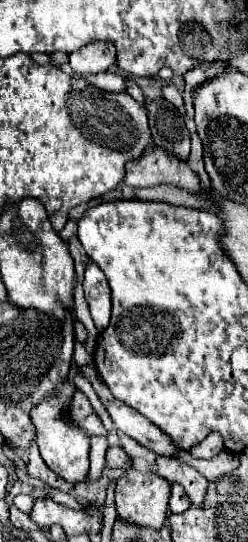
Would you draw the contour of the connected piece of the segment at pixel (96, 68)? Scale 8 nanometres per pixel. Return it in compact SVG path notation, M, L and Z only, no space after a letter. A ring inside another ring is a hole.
M92 42L70 54L70 66L76 74L98 74L106 72L116 64L116 48L112 42Z

